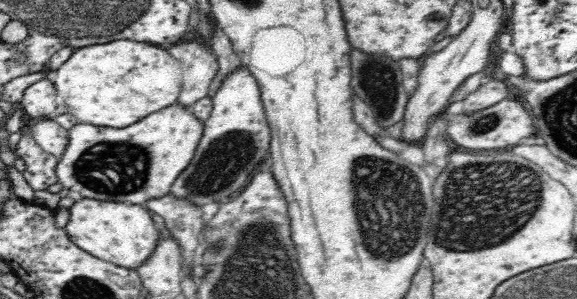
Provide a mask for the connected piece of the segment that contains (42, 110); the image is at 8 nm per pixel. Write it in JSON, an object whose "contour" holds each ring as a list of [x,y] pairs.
{"contour":[[[49,78],[27,87],[20,102],[25,109],[25,113],[31,116],[33,120],[37,117],[53,117],[59,105],[57,90]]]}

